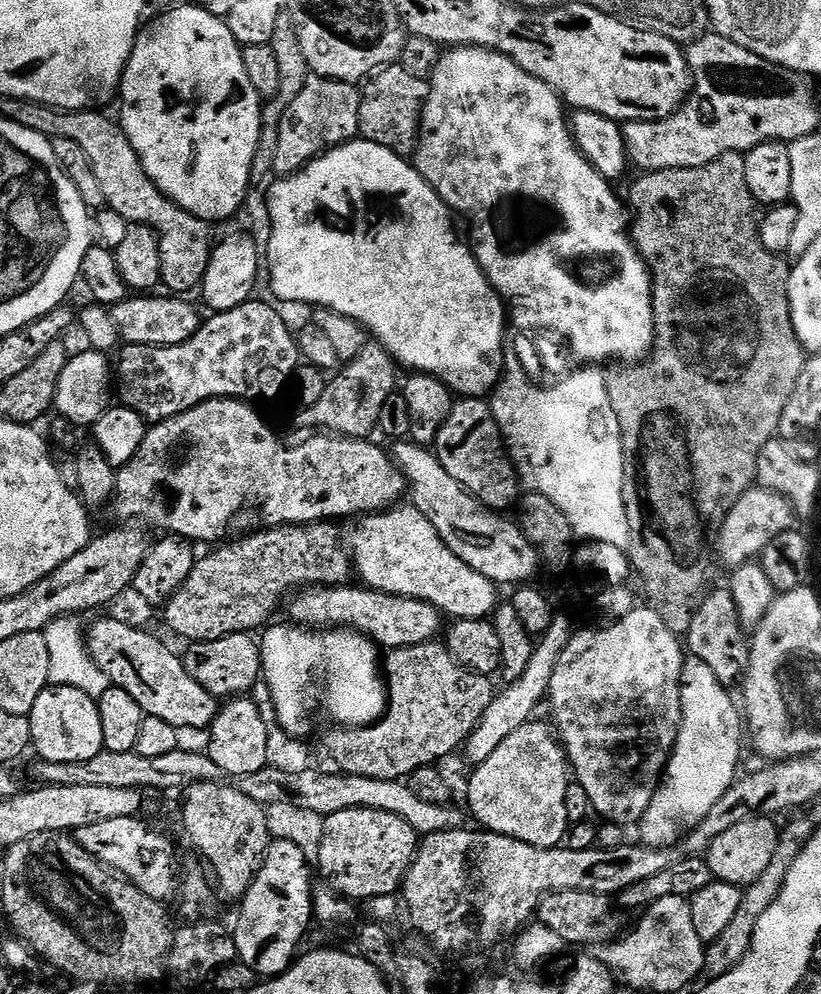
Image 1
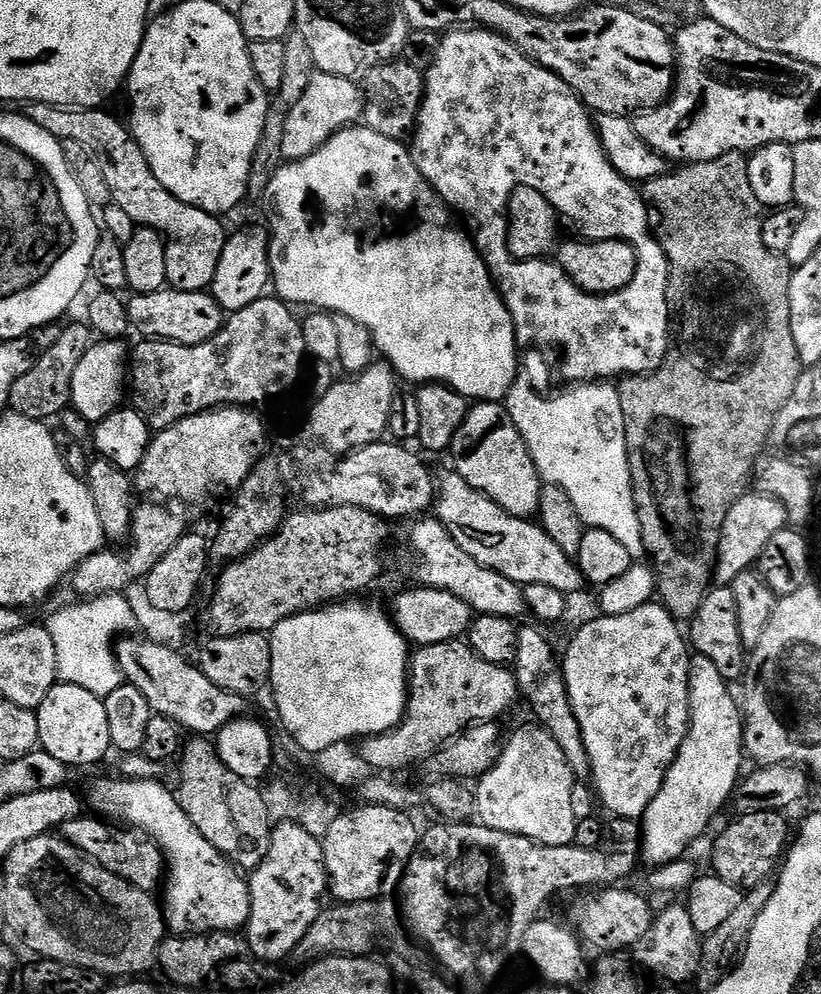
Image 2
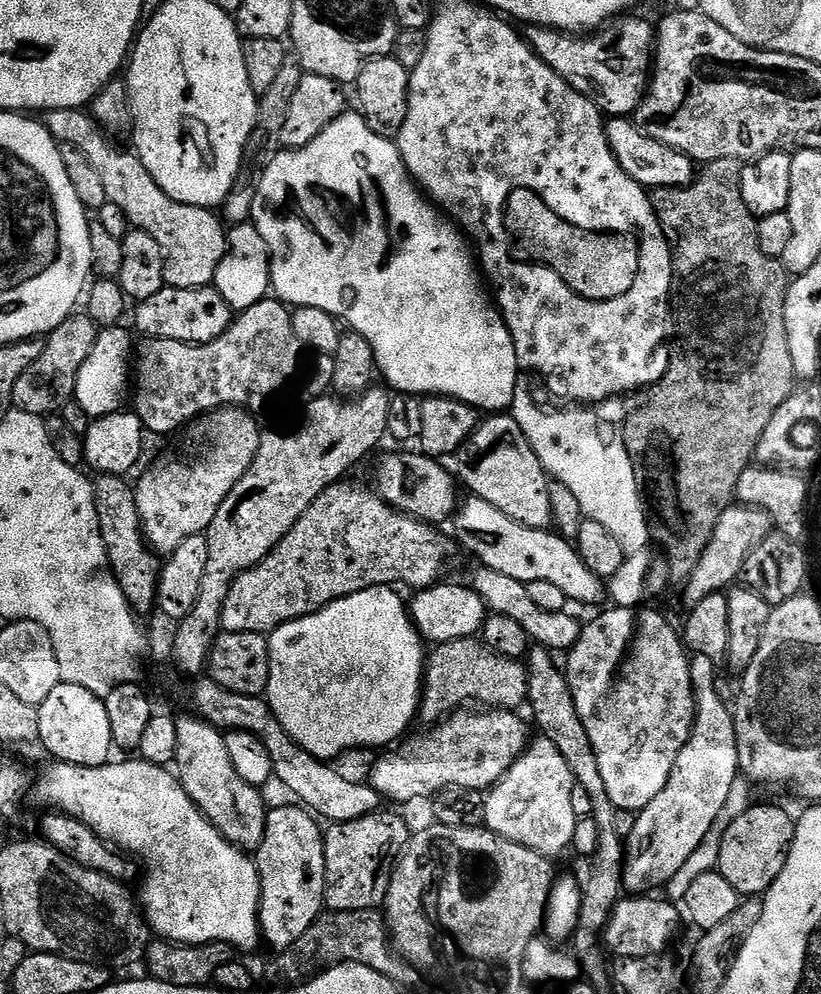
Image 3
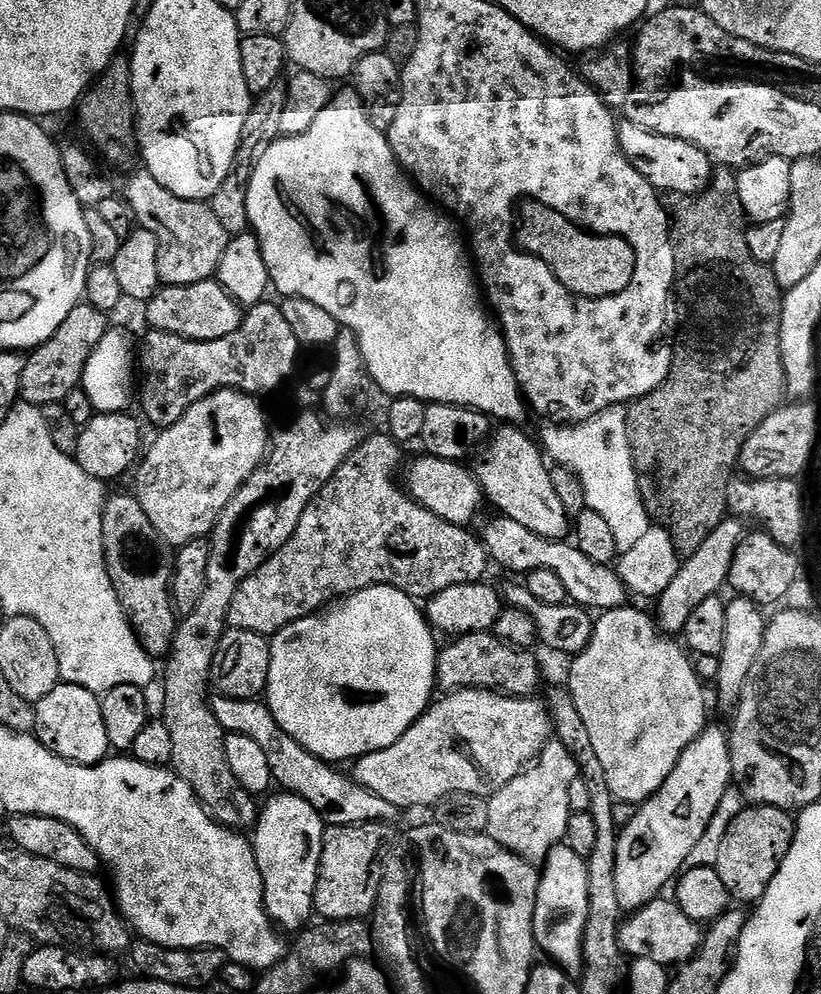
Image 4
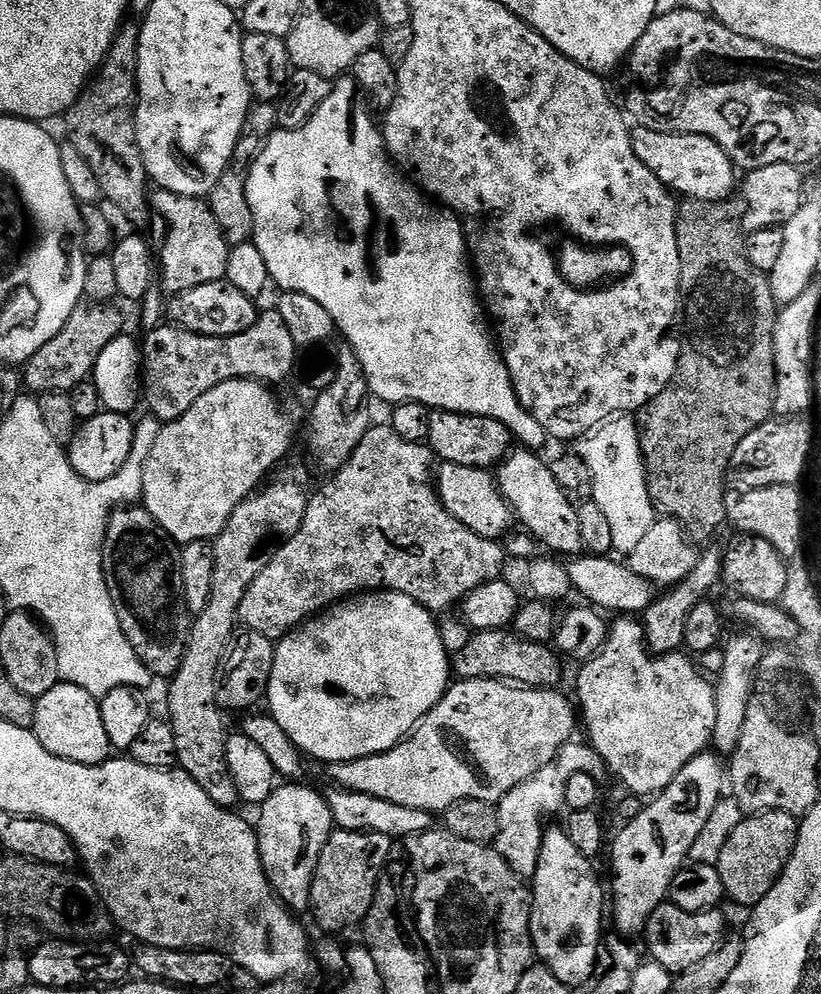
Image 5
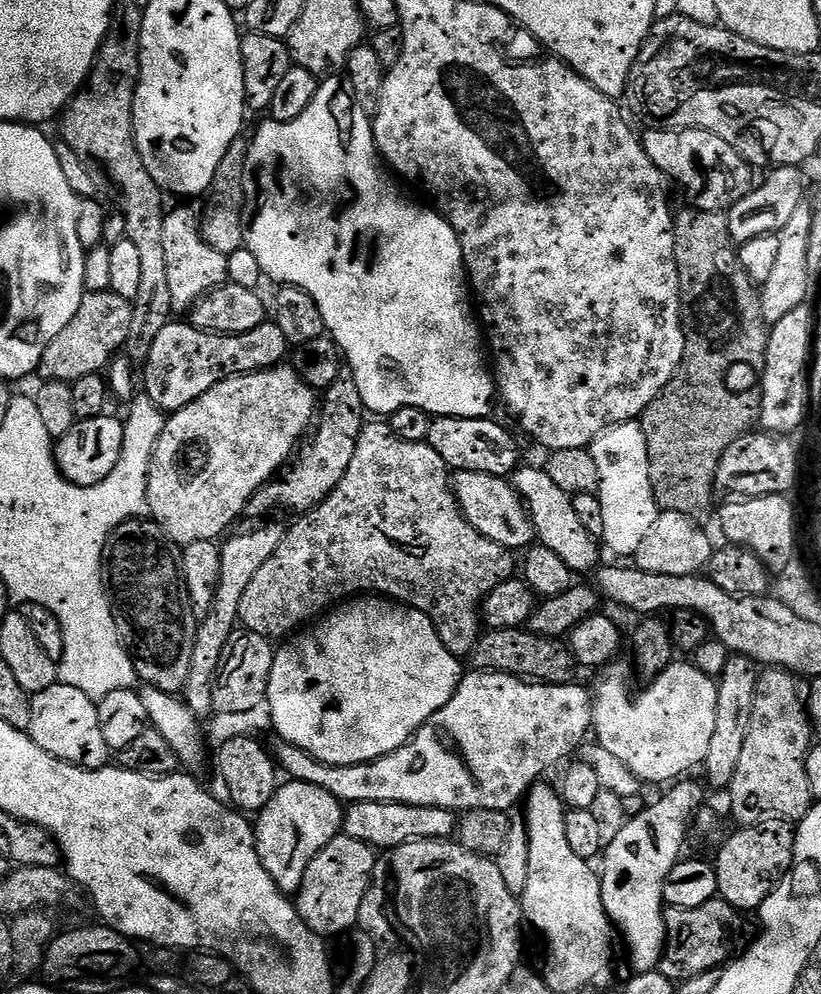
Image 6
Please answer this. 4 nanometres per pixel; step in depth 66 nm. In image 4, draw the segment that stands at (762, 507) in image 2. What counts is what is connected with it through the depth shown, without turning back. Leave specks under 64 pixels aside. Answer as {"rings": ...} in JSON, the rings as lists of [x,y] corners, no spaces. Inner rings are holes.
{"rings":[[[725,518],[717,528],[710,530],[710,538],[706,538],[706,542],[702,542],[702,546],[698,546],[698,550],[691,552],[681,563],[678,574],[674,574],[674,582],[670,582],[670,586],[666,586],[666,590],[662,590],[662,594],[654,600],[654,619],[661,633],[672,638],[679,637],[690,619],[690,614],[694,614],[694,610],[702,606],[706,598],[717,595],[721,591],[720,587],[727,585],[734,550],[746,535],[743,527],[745,525],[739,519]]]}

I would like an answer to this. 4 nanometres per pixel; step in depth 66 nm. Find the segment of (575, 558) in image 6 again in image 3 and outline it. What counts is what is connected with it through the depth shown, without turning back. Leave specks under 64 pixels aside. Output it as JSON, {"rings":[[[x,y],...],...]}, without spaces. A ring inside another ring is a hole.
{"rings":[[[511,414],[485,415],[467,442],[454,453],[455,460],[455,475],[471,495],[482,497],[490,506],[498,506],[502,514],[510,514],[510,518],[522,522],[522,526],[553,527],[548,497],[550,477],[522,434],[522,426],[518,426]]]}

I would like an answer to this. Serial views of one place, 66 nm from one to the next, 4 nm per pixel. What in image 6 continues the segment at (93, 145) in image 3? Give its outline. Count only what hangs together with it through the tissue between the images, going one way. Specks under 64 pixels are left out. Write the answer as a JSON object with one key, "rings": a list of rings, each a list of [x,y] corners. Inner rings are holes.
{"rings":[[[176,208],[164,217],[164,249],[166,250],[166,278],[170,282],[170,302],[173,313],[187,313],[194,305],[204,297],[204,293],[212,292],[229,283],[228,257],[222,255],[214,246],[210,246],[202,231],[202,220],[188,208]]]}

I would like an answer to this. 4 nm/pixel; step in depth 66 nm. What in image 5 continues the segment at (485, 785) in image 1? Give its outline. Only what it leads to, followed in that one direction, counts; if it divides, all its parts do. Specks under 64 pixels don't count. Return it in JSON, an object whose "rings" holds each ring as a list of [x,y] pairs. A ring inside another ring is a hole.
{"rings":[[[570,742],[562,746],[560,753],[553,758],[538,774],[534,774],[526,782],[514,786],[506,798],[502,798],[497,807],[498,834],[494,841],[494,847],[502,858],[514,870],[514,874],[525,878],[532,878],[535,870],[538,869],[539,850],[542,849],[543,836],[546,831],[544,816],[552,816],[556,811],[564,808],[566,798],[566,782],[574,778],[574,774],[590,774],[598,782],[609,779],[608,768],[602,762],[602,758],[592,748],[591,743],[576,744]]]}

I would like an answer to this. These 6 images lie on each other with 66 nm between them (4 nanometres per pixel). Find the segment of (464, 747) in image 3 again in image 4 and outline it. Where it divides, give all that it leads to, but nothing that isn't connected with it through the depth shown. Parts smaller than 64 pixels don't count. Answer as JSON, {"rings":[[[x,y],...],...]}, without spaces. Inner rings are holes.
{"rings":[[[461,688],[459,692],[441,695],[394,742],[382,750],[374,750],[351,765],[352,780],[370,794],[378,794],[397,810],[404,808],[431,809],[442,798],[457,792],[491,798],[502,786],[514,782],[518,774],[540,756],[540,751],[554,736],[552,715],[539,699],[526,696],[506,696],[488,688]]]}

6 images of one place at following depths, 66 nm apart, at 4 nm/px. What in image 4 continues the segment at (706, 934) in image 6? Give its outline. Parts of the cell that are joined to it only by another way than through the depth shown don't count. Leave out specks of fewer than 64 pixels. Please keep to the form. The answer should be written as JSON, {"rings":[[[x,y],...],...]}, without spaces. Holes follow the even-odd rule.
{"rings":[[[664,899],[651,900],[646,906],[636,909],[621,923],[620,949],[625,957],[637,960],[650,958],[650,962],[679,966],[695,956],[704,941],[705,929],[690,918],[686,918],[686,914],[682,914],[680,907],[676,905],[675,899]]]}

